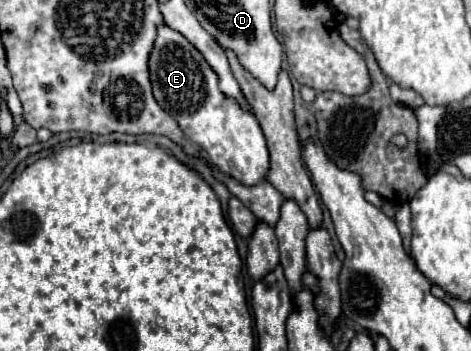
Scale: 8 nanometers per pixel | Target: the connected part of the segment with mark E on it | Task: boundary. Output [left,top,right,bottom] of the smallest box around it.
[148,24,268,184]

